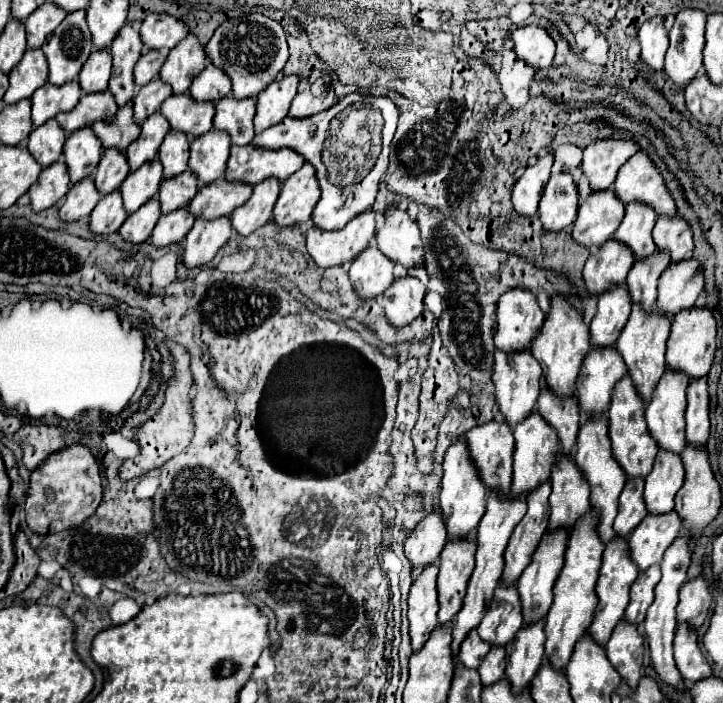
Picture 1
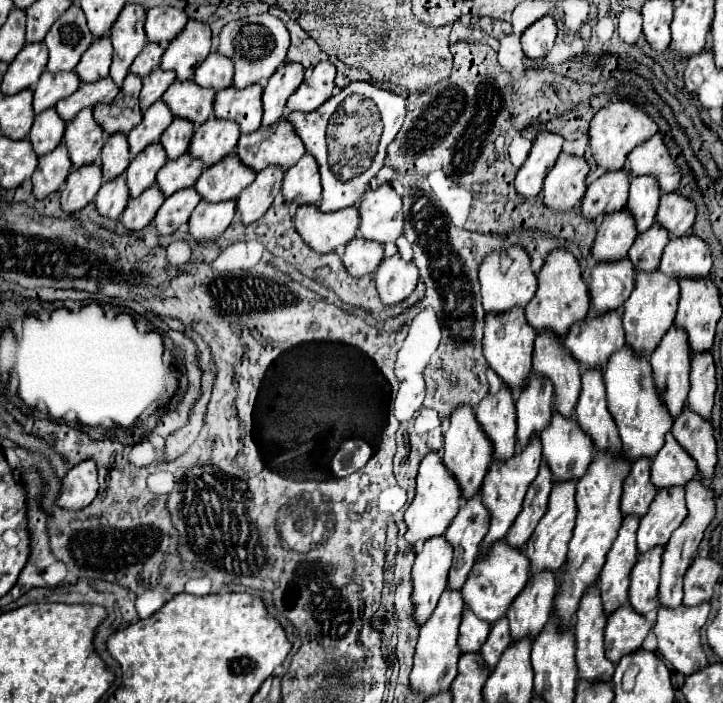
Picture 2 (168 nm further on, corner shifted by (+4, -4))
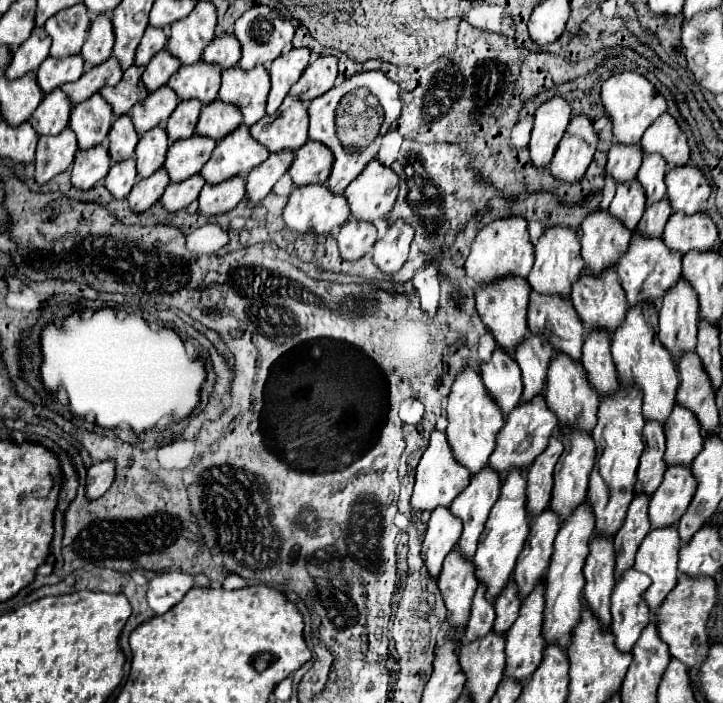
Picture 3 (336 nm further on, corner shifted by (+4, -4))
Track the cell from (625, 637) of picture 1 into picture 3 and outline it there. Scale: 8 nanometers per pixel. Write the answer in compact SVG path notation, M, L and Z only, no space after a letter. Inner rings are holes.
M630 569L622 575L622 579L616 583L616 587L612 591L612 625L610 625L610 631L614 635L616 649L622 653L632 651L632 645L640 637L642 629L650 623L650 609L642 599L642 593L648 589L648 585L650 585L648 575L642 575L638 571Z

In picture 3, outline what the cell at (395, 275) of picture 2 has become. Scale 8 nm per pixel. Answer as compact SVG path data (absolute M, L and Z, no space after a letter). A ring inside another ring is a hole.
M396 221L394 225L390 225L386 237L378 239L374 245L374 253L372 253L374 265L386 275L398 273L408 259L412 237L414 237L414 229L408 227L406 223Z

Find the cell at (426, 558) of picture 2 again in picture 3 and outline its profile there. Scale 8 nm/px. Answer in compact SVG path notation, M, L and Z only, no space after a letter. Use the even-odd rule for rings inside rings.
M438 507L436 511L432 511L420 555L428 573L432 573L434 579L440 577L440 567L446 555L458 545L460 535L462 535L462 523L450 513L450 509Z

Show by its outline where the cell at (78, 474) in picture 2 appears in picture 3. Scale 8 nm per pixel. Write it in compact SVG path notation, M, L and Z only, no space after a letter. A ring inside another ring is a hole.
M104 461L104 463L94 463L86 471L86 497L96 499L108 491L108 487L114 481L114 463Z

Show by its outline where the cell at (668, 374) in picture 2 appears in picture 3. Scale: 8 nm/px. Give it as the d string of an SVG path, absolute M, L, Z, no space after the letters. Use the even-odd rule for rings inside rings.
M684 279L664 295L658 311L658 339L664 349L678 363L686 353L696 349L696 323L698 323L698 305L696 293Z

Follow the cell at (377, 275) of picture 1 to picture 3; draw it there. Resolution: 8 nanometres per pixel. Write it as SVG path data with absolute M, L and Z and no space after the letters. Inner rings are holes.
M352 219L344 227L340 227L340 231L336 235L340 255L346 261L356 261L356 259L372 253L376 237L378 237L376 227L372 223Z

